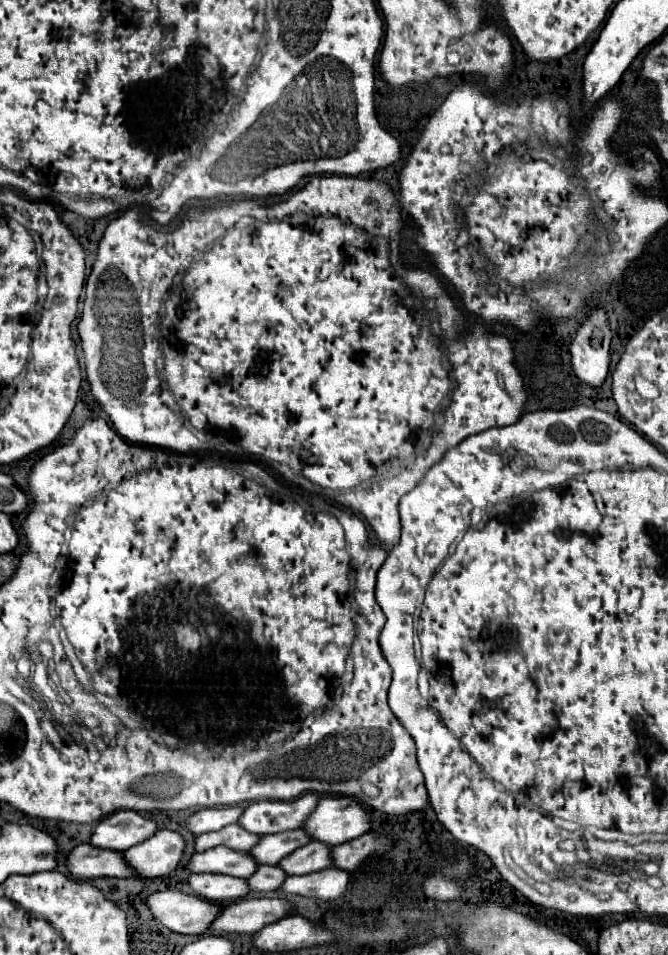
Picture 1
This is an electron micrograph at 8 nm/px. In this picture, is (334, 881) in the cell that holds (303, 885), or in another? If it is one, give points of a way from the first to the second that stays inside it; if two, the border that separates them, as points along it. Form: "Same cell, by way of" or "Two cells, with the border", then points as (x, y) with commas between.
Same cell, by way of (318, 884)

